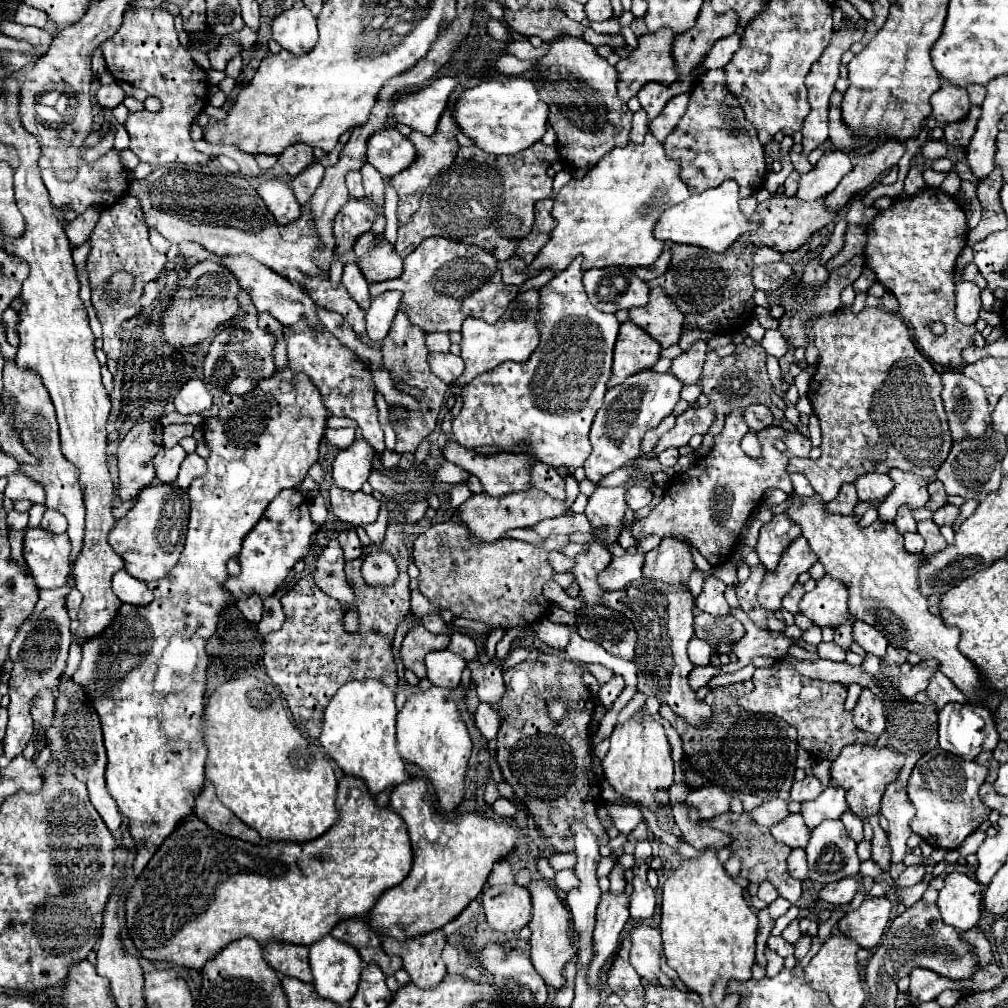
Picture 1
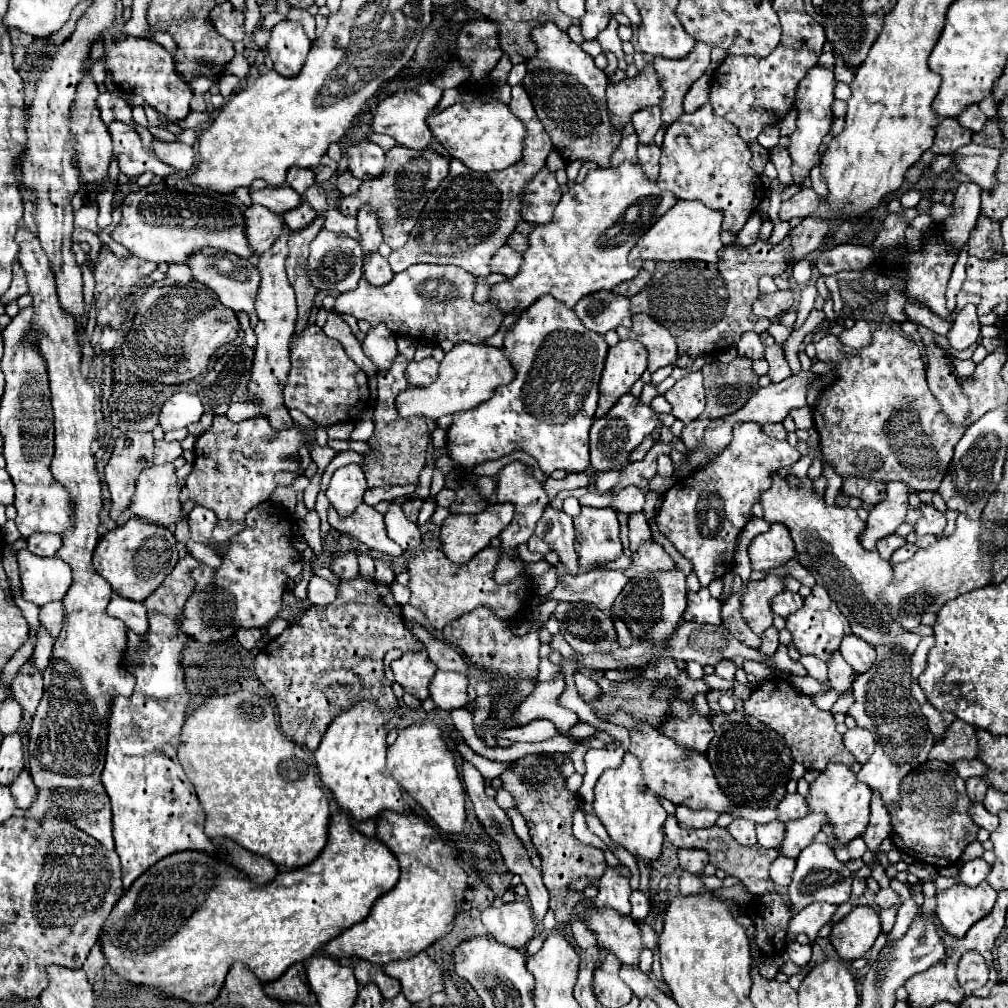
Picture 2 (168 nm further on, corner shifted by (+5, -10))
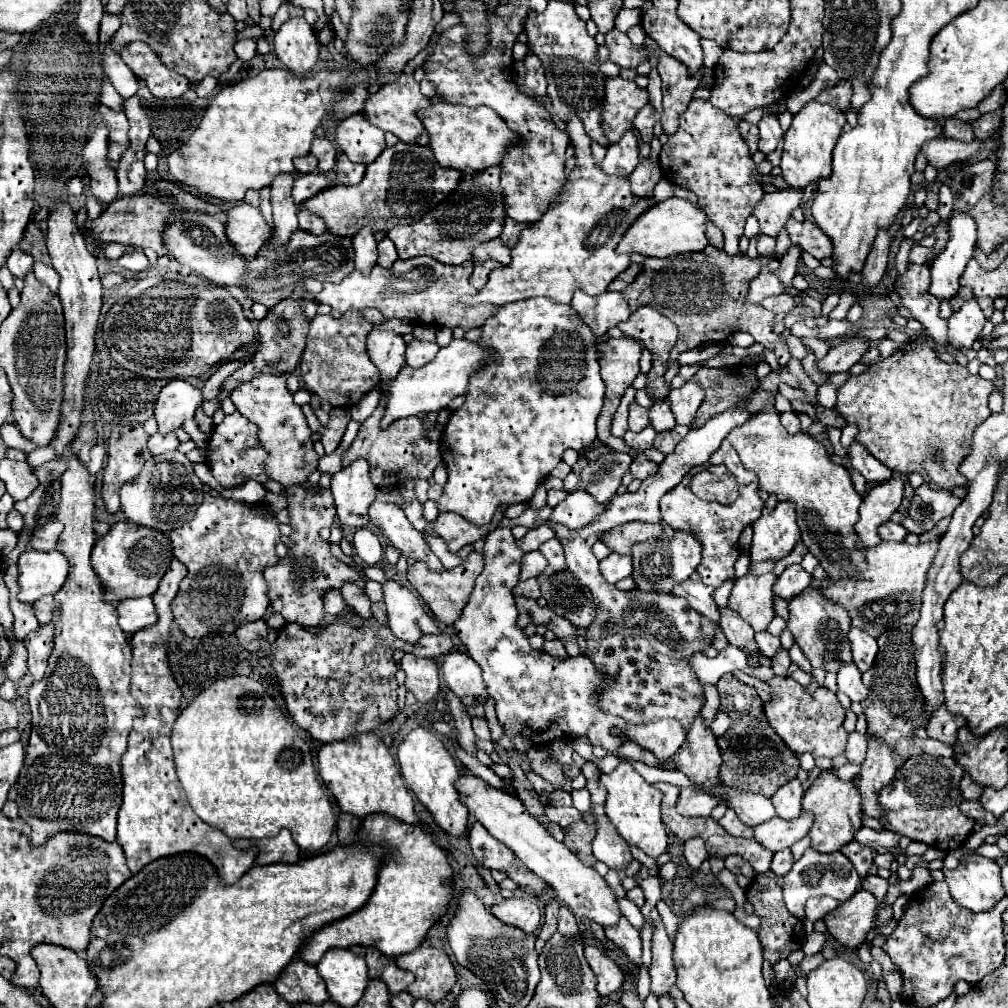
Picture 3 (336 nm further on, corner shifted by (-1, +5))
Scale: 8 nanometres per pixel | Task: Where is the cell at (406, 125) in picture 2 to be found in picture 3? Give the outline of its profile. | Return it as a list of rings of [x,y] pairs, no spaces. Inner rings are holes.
[[[401,74],[401,78],[395,84],[387,84],[383,88],[379,88],[375,94],[371,94],[365,100],[365,108],[363,114],[367,116],[367,120],[371,124],[375,124],[377,128],[381,128],[383,132],[393,132],[401,142],[415,142],[417,136],[423,134],[423,126],[421,120],[417,120],[415,110],[419,108],[427,108],[431,102],[421,94],[419,84],[413,80],[413,76],[405,76]]]

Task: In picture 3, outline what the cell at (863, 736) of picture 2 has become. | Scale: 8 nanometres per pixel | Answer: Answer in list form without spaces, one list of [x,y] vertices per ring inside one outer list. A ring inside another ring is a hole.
[[[851,732],[847,746],[845,746],[845,758],[853,764],[861,764],[865,760],[865,750],[867,750],[867,738],[859,732]]]

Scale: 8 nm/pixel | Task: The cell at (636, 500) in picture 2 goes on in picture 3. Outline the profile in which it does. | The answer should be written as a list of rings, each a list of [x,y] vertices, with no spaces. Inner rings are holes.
[[[639,454],[633,462],[631,462],[631,474],[637,478],[637,480],[645,480],[647,476],[653,476],[655,472],[659,470],[659,466],[649,460],[645,454]]]

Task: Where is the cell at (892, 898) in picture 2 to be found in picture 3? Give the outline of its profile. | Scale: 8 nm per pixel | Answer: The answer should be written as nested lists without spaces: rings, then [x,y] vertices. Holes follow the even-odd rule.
[[[869,874],[869,876],[865,876],[865,880],[861,882],[861,888],[867,890],[867,892],[871,892],[871,894],[877,898],[877,902],[881,902],[881,900],[885,898],[887,886],[889,886],[887,880],[883,880],[883,878],[877,876],[877,874]]]

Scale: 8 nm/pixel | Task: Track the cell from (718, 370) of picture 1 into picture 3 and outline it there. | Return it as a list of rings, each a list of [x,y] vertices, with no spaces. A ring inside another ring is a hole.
[[[739,364],[727,368],[701,368],[695,378],[705,390],[705,400],[701,402],[695,418],[695,426],[703,426],[709,418],[725,412],[741,398],[749,396],[757,388],[755,368]]]

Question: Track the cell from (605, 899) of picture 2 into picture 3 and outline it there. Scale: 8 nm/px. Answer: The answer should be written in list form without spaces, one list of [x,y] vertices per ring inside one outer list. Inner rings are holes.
[[[603,804],[591,806],[591,816],[595,818],[595,828],[597,828],[597,834],[591,842],[595,860],[605,862],[613,870],[627,870],[629,862],[633,860],[629,844],[623,842],[615,826],[609,822],[605,814],[605,806]]]

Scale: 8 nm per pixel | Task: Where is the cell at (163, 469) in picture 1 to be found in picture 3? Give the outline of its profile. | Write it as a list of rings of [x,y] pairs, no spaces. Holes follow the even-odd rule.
[[[165,452],[163,456],[149,458],[141,474],[135,480],[123,484],[119,496],[121,496],[121,512],[127,518],[127,522],[169,534],[175,528],[187,524],[195,516],[203,500],[203,484],[195,476],[193,464],[185,458],[185,454]]]

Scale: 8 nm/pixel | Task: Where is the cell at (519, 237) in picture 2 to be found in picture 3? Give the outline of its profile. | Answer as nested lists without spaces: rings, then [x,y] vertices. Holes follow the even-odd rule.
[[[507,218],[505,224],[503,224],[503,232],[501,232],[499,240],[503,240],[503,244],[505,244],[507,248],[515,248],[517,238],[519,238],[519,232],[521,232],[523,228],[527,228],[527,224],[517,224],[517,222],[513,222],[511,218]]]

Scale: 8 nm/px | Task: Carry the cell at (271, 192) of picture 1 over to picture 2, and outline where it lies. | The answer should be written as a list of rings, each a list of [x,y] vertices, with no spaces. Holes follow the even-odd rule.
[[[251,205],[245,209],[245,225],[249,243],[257,247],[257,255],[271,249],[271,245],[281,237],[285,229],[285,221],[281,219],[281,215],[263,205]]]

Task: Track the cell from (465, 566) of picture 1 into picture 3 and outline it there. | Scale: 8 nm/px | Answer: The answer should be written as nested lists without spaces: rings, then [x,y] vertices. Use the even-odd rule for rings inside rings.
[[[475,550],[463,564],[459,564],[453,570],[443,570],[443,572],[431,572],[425,564],[415,562],[409,570],[407,570],[407,580],[411,582],[411,586],[419,592],[419,596],[425,600],[425,604],[431,608],[431,612],[435,614],[435,618],[447,626],[455,624],[455,620],[459,620],[463,606],[467,604],[471,592],[473,592],[473,584],[475,578],[481,574],[483,570],[483,556],[479,550]]]

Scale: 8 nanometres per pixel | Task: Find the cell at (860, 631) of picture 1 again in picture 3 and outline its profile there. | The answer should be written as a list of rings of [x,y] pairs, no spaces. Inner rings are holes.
[[[851,628],[849,642],[851,642],[855,666],[859,668],[859,672],[867,672],[875,660],[875,654],[877,654],[877,640],[859,628]]]

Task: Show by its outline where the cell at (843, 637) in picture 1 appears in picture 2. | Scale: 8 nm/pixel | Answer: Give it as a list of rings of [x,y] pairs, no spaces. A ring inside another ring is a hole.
[[[833,651],[831,659],[829,659],[829,681],[831,681],[831,687],[841,691],[841,693],[847,693],[851,691],[851,683],[853,683],[853,669],[845,663],[845,659],[841,657],[839,651]]]

